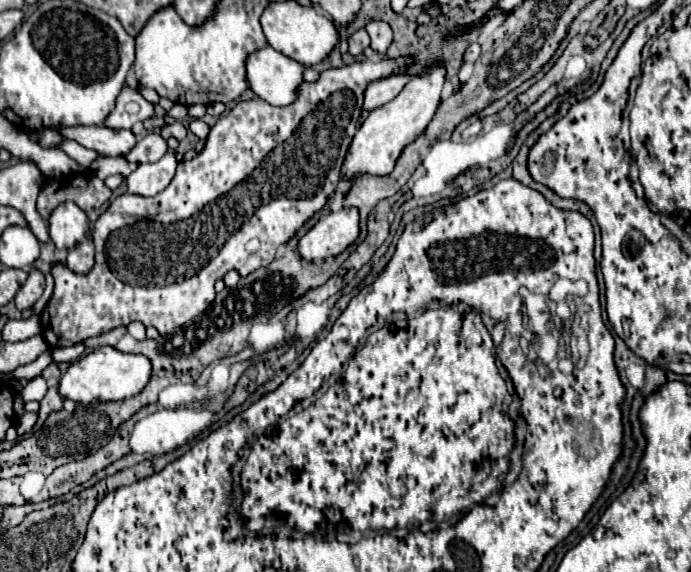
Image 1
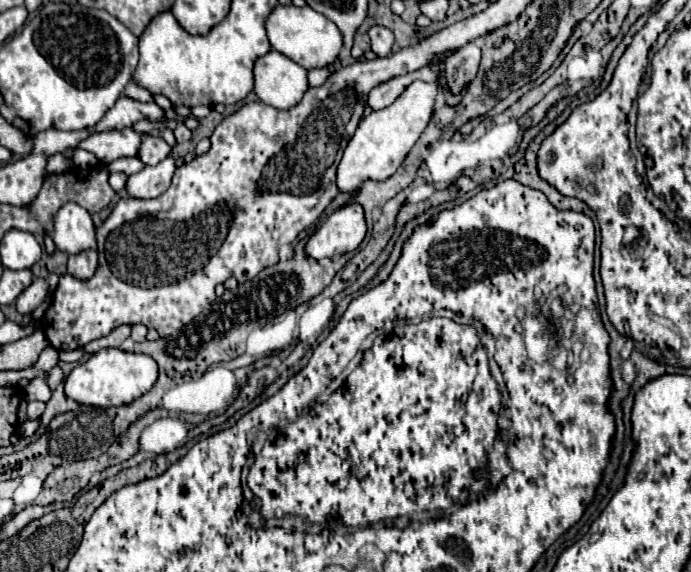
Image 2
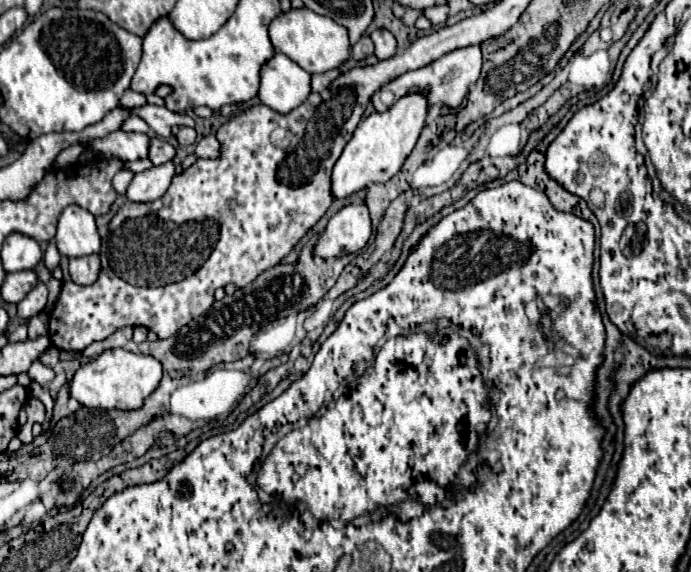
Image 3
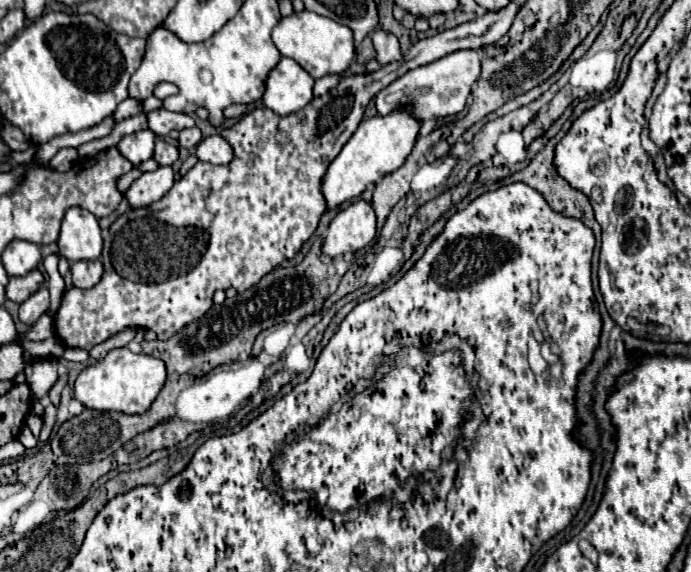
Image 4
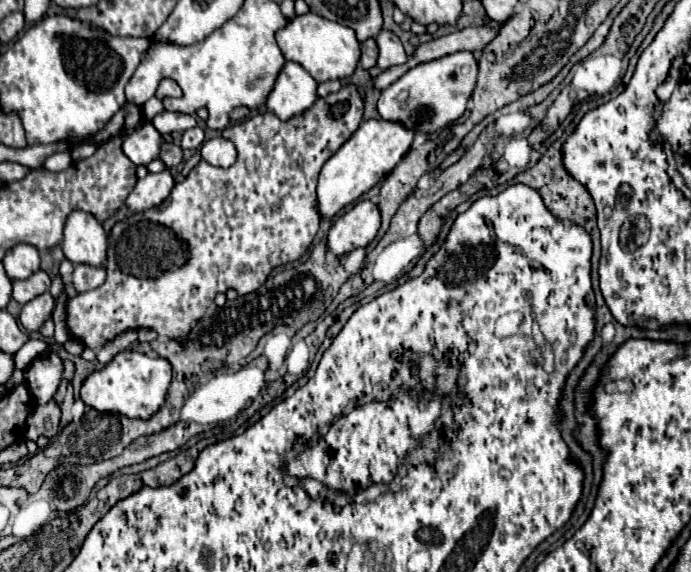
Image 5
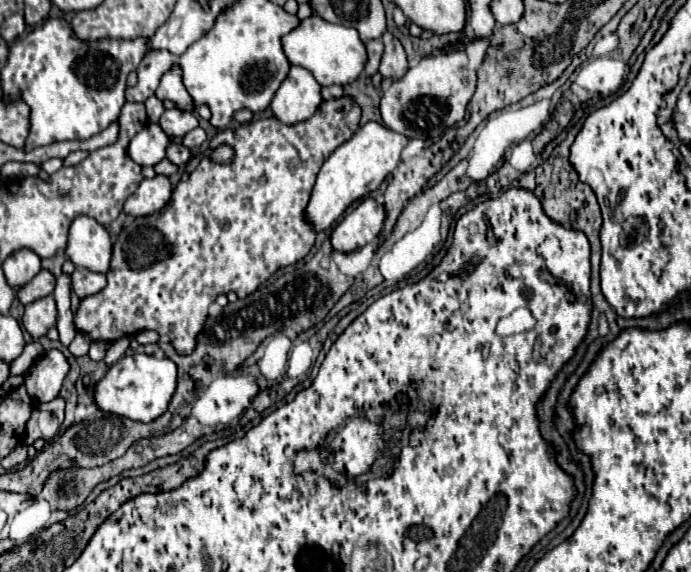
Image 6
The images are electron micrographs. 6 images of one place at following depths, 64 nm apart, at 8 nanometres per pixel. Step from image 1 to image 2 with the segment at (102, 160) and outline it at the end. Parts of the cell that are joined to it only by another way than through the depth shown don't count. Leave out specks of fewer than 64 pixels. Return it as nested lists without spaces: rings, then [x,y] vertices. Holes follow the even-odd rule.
[[[120,158],[120,160],[112,160],[112,162],[106,162],[104,168],[108,168],[110,174],[114,172],[124,172],[124,174],[134,174],[138,170],[144,168],[144,164],[138,160],[138,158]]]

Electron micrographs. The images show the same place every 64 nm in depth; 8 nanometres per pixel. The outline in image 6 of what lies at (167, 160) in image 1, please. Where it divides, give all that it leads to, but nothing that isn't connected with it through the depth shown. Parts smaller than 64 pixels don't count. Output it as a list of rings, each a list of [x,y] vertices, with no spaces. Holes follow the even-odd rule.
[[[156,174],[154,178],[140,182],[136,192],[126,200],[124,210],[132,216],[148,216],[156,210],[162,210],[170,200],[170,194],[172,194],[170,178]]]

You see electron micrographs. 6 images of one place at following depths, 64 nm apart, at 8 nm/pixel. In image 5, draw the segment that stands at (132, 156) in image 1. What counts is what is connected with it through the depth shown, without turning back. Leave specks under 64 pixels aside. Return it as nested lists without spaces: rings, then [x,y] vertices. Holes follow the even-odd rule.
[[[164,142],[162,148],[160,148],[160,160],[162,160],[168,168],[180,164],[180,162],[182,162],[182,148],[176,146],[176,144]]]

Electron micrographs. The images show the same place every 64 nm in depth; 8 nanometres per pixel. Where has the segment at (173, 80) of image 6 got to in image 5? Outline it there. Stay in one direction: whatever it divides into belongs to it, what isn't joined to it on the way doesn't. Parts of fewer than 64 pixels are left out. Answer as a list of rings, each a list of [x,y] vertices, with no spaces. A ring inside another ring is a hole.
[[[162,80],[160,82],[160,86],[158,86],[158,90],[156,90],[156,98],[166,98],[166,96],[182,96],[182,90],[180,90],[180,86],[174,82],[174,80]]]

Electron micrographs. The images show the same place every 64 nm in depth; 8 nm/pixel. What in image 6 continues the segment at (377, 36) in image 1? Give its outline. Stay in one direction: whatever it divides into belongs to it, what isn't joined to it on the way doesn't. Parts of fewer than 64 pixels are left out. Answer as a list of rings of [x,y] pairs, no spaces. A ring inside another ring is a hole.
[[[384,32],[382,44],[384,44],[384,54],[382,54],[382,62],[380,62],[380,74],[388,80],[396,80],[408,70],[406,52],[404,52],[400,40],[396,36],[392,36],[390,32]]]

